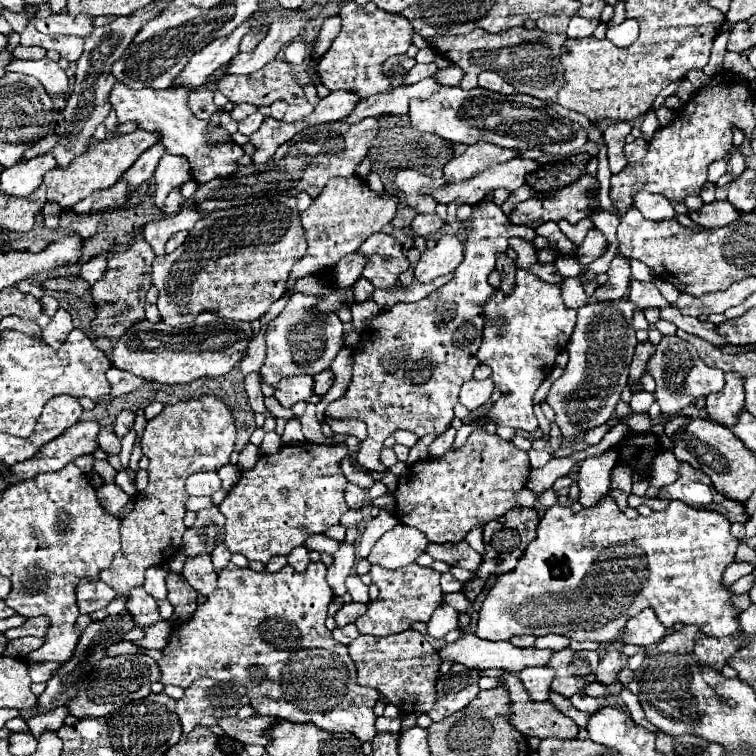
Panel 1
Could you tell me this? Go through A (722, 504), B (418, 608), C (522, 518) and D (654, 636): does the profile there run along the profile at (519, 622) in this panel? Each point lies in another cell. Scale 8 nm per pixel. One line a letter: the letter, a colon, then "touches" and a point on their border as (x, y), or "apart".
A: touches (722, 515)
B: apart
C: touches (524, 551)
D: touches (639, 613)

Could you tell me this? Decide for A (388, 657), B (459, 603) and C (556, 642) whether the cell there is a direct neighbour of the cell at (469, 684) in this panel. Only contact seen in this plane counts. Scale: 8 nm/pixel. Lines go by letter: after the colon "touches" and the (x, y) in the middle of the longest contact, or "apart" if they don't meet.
A: touches (435, 694)
B: apart
C: apart

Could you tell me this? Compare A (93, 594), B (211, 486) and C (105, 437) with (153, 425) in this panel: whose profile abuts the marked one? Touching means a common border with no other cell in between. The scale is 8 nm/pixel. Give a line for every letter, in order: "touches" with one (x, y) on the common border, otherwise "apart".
A: touches (108, 585)
B: touches (191, 475)
C: apart

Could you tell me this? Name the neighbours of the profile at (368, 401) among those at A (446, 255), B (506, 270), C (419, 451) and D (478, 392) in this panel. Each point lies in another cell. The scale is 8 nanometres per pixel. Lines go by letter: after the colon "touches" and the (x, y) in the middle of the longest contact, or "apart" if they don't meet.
A: touches (462, 260)
B: touches (496, 258)
C: touches (429, 434)
D: touches (460, 388)

